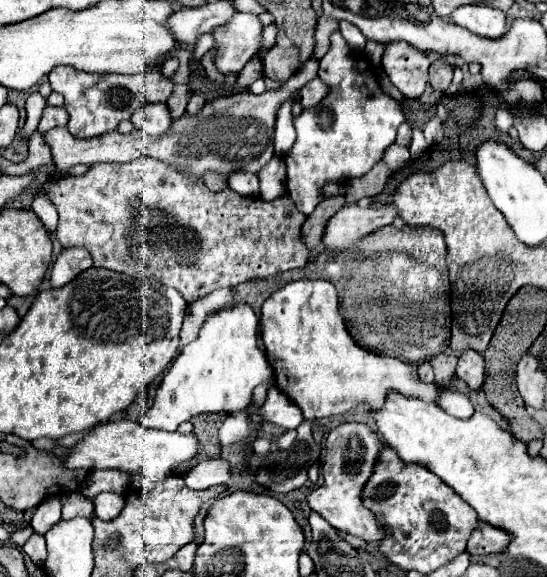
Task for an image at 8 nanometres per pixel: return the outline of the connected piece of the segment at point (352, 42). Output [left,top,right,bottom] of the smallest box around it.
[340,22,366,52]

